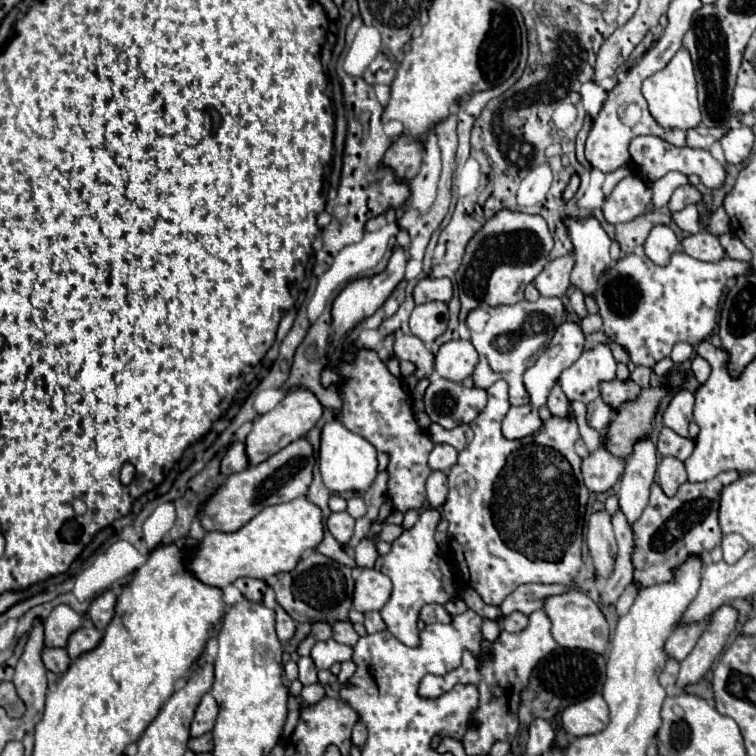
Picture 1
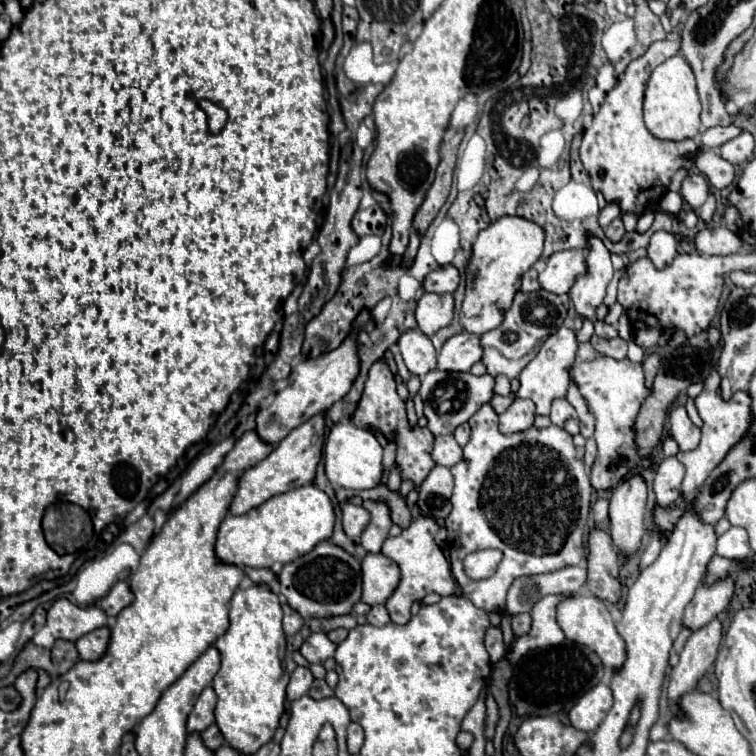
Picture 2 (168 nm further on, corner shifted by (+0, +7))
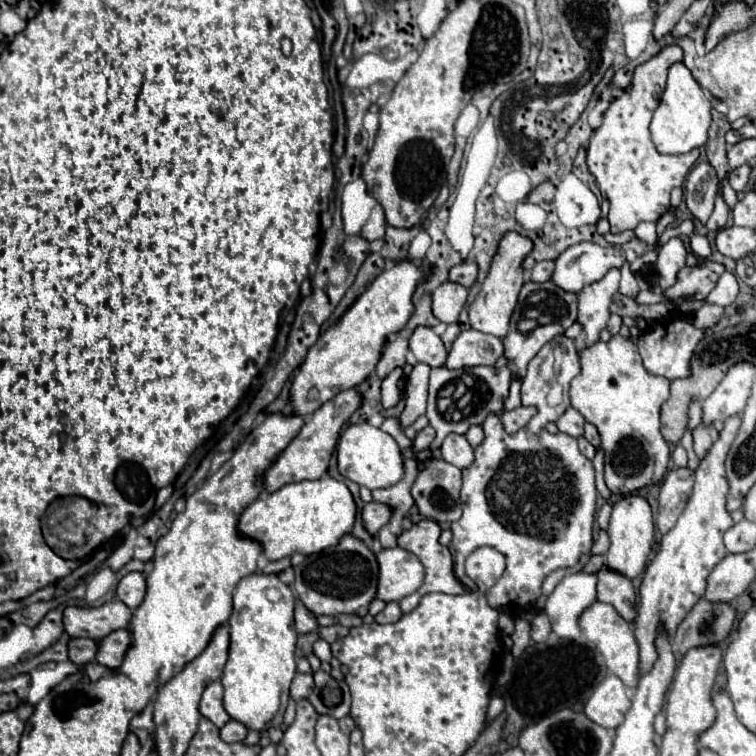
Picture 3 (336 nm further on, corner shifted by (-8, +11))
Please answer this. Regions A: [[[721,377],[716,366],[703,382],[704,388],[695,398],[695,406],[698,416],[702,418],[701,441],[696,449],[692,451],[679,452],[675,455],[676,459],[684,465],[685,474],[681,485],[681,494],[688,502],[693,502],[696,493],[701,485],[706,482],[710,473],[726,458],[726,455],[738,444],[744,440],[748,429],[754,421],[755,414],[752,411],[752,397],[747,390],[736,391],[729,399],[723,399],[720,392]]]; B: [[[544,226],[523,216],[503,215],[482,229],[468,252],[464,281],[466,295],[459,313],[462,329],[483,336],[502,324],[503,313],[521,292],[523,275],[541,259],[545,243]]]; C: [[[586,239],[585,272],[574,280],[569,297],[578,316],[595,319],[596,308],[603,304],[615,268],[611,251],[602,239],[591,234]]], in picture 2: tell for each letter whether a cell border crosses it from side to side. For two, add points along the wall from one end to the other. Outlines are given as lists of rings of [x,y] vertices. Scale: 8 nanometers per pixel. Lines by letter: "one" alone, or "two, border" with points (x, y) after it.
A: one
B: one
C: one

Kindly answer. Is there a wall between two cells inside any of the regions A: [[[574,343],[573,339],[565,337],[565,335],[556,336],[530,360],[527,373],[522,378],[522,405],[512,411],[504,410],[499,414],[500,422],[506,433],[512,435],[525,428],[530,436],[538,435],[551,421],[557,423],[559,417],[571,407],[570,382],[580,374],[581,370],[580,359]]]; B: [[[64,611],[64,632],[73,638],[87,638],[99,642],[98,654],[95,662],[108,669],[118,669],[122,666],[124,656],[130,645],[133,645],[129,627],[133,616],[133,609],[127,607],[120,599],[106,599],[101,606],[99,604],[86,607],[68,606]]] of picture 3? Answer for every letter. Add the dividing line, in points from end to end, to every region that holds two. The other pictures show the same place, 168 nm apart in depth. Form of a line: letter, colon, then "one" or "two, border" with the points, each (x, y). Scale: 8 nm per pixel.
A: two, border (521, 406), (531, 405), (536, 410), (525, 424), (525, 427)
B: two, border (128, 630), (126, 628), (118, 628), (107, 634), (99, 642)

